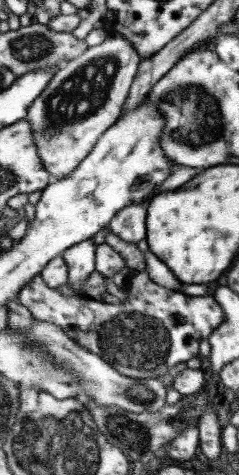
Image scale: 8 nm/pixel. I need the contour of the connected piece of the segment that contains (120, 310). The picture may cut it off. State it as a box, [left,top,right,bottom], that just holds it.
[17,271,223,378]

